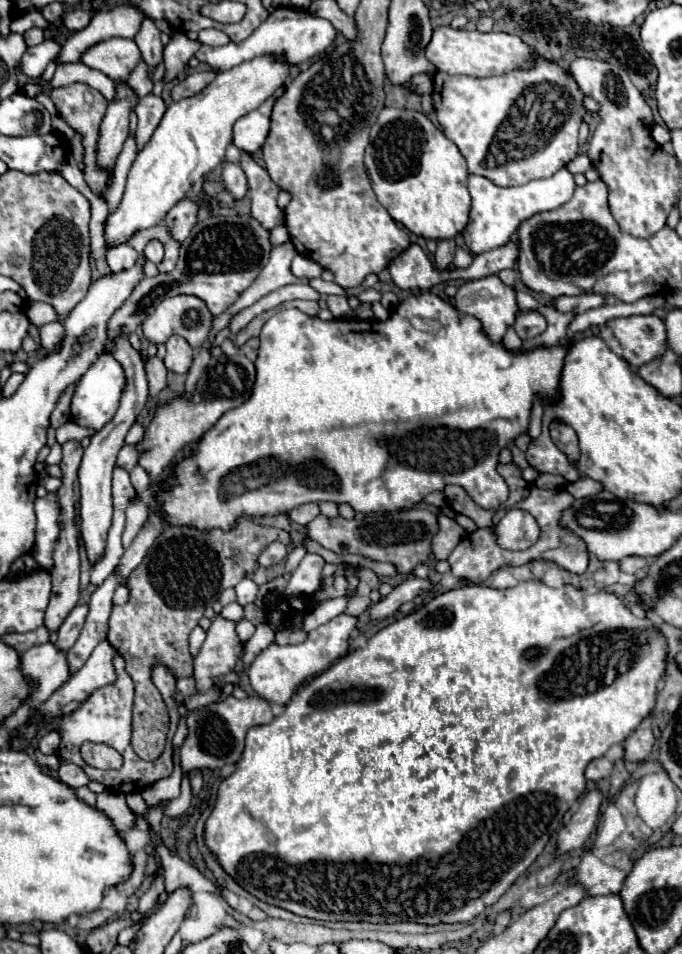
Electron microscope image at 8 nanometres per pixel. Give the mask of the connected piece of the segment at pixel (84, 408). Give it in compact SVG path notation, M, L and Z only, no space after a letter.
M100 355L82 375L82 383L80 381L76 383L72 397L72 417L76 419L78 425L100 431L100 427L104 427L115 415L124 387L126 387L126 375L122 365L112 355Z

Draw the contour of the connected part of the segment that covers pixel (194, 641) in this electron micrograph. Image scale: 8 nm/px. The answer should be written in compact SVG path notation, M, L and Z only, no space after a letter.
M196 627L196 629L190 633L190 653L192 653L192 657L198 655L202 643L204 643L204 637L206 637L206 633L202 631L202 627Z

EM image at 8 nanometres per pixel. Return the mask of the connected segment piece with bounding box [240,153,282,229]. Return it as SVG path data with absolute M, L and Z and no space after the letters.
M244 153L240 167L244 169L250 183L250 199L252 199L252 217L256 217L266 229L272 229L282 221L282 211L276 203L280 187L270 179L268 171L260 167L248 153Z

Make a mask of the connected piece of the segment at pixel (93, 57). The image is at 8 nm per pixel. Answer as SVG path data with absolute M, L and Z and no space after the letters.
M112 37L106 41L100 41L92 47L88 47L82 55L80 61L92 69L102 71L110 79L128 79L132 69L138 65L142 59L140 49L132 39L120 39Z

